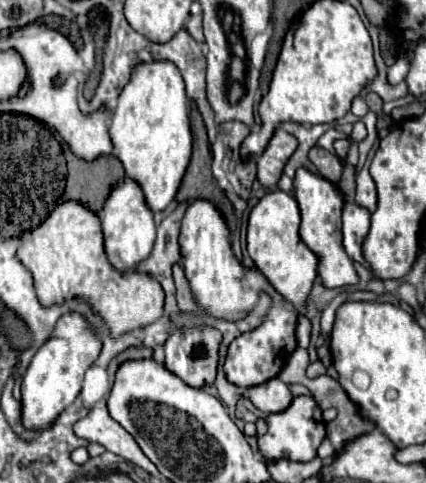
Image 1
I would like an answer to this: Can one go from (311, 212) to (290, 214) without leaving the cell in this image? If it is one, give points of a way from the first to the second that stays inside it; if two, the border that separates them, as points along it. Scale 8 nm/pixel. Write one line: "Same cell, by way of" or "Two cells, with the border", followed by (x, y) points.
Two cells, with the border (292, 193), (296, 201), (298, 201), (298, 207), (300, 208), (300, 237), (320, 258), (318, 276)

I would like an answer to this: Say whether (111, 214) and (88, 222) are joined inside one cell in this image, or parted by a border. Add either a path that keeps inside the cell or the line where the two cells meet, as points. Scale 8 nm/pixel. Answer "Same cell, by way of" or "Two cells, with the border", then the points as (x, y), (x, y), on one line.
Two cells, with the border (99, 212), (108, 261), (116, 269), (123, 272), (138, 269)

